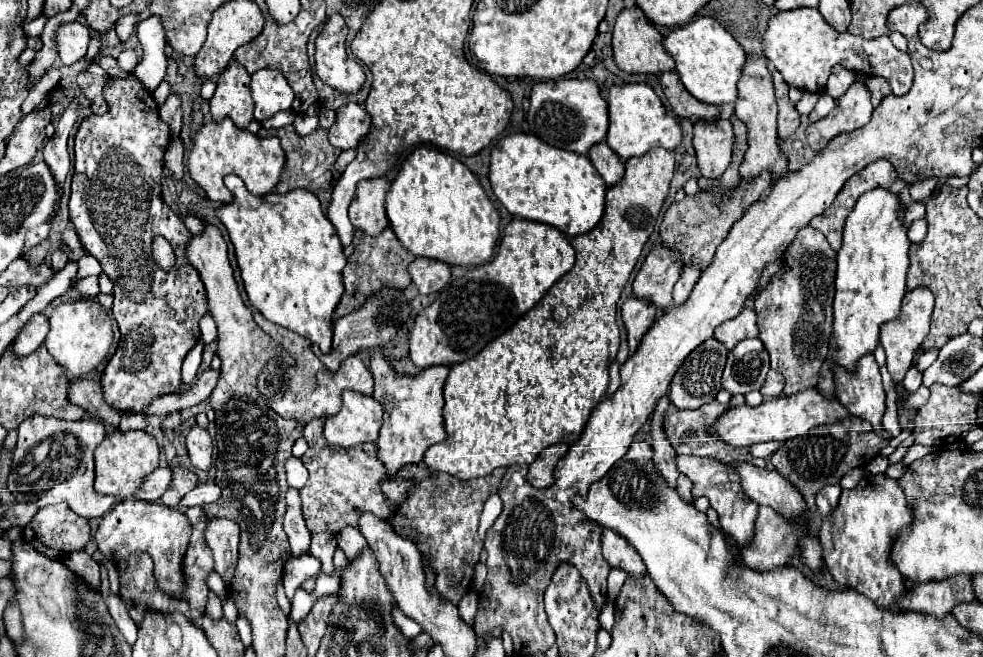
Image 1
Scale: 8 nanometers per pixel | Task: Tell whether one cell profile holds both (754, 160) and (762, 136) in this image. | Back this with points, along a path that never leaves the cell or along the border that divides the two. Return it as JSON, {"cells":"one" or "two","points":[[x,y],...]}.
{"cells":"one","points":[[758,160]]}

